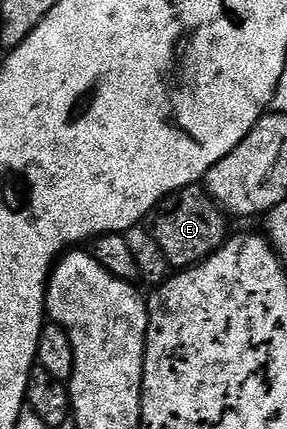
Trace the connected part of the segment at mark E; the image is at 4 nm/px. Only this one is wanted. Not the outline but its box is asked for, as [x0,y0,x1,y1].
[150,185,230,268]

